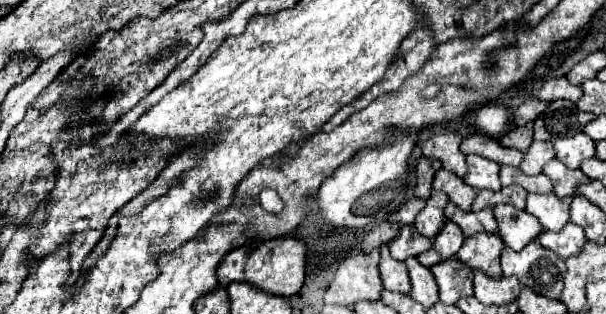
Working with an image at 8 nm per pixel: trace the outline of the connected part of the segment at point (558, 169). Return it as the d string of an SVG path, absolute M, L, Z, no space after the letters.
M560 160L548 162L546 168L544 168L544 174L552 180L554 194L558 198L576 196L576 186L578 184L584 184L584 182L590 182L588 178L584 178L584 172L582 170L570 170Z

